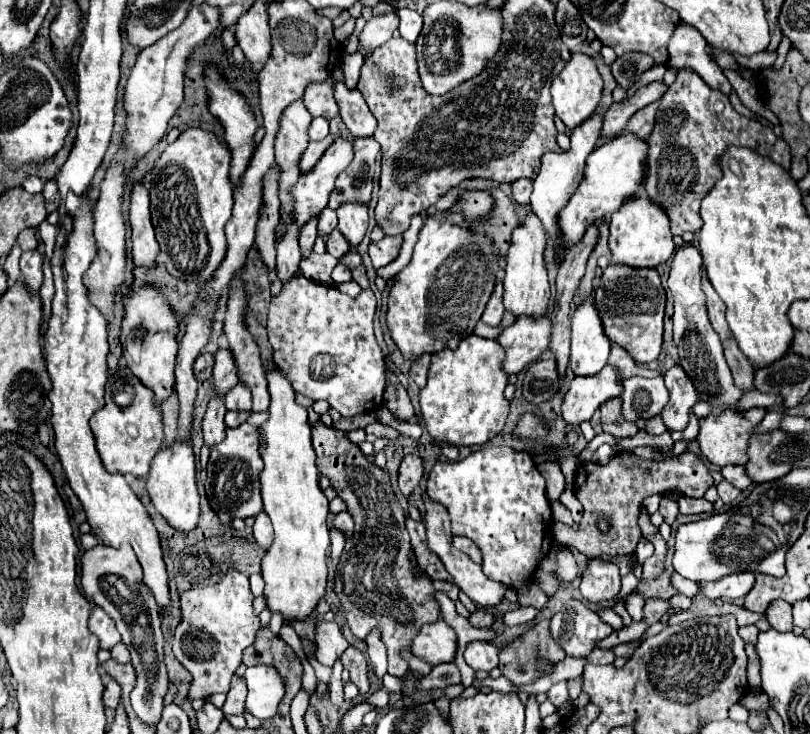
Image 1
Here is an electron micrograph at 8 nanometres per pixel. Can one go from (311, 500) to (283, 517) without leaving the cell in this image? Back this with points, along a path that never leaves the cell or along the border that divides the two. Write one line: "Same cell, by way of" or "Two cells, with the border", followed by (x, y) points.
Same cell, by way of (294, 502)

